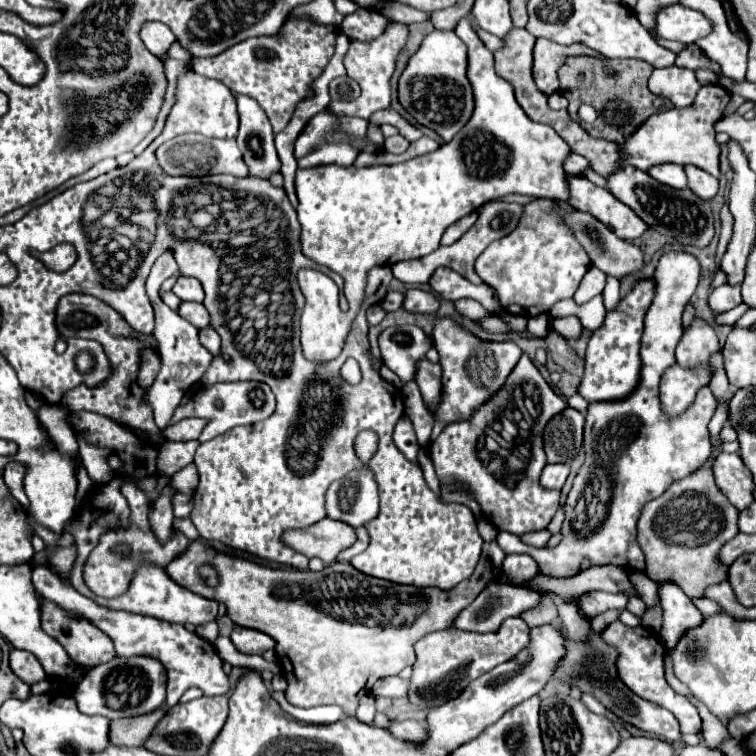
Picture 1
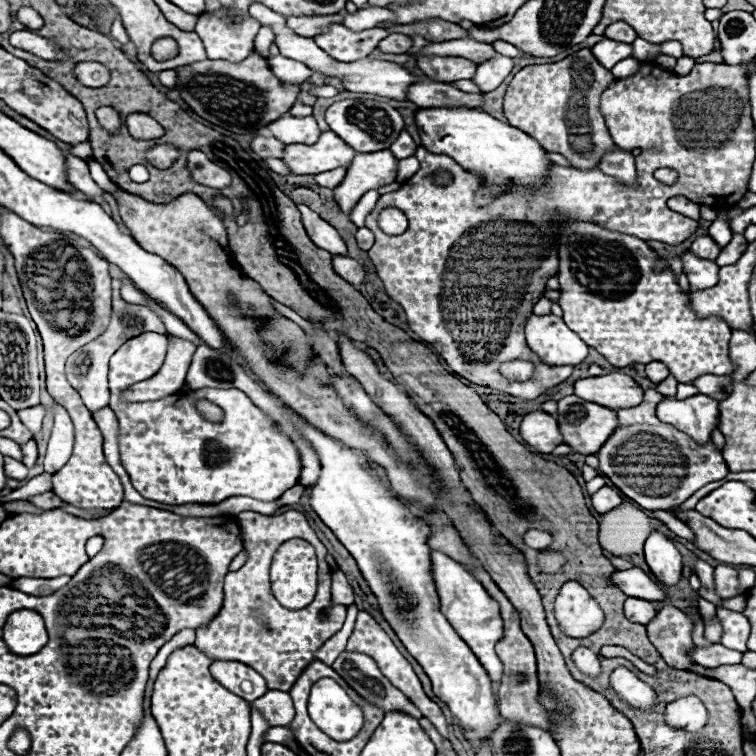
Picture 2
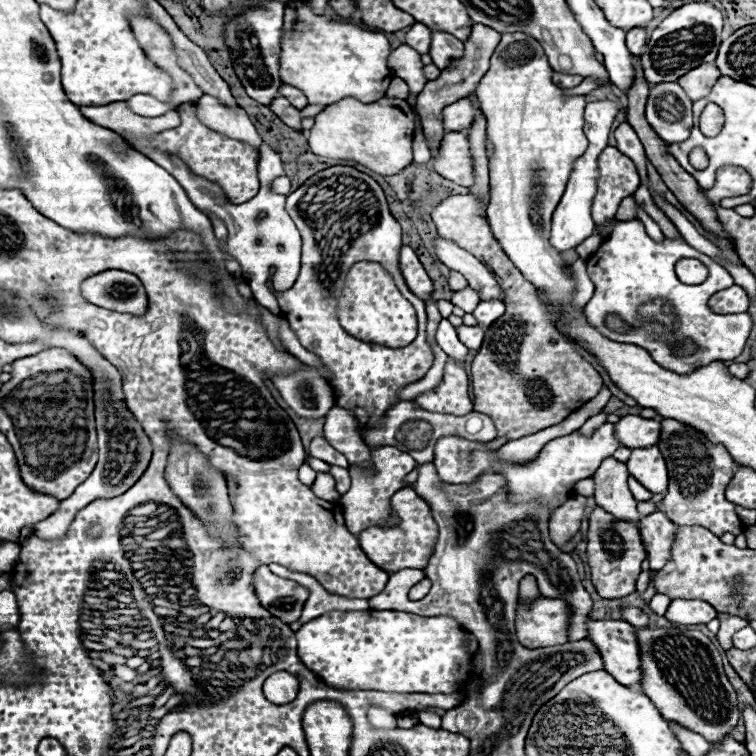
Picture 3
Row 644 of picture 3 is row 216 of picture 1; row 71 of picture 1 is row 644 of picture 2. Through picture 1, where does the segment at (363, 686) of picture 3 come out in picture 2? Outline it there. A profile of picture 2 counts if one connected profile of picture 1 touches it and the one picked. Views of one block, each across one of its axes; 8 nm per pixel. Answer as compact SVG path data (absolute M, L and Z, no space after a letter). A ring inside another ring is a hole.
M432 550L430 552L430 566L432 566L432 580L440 598L440 612L448 618L448 622L454 626L454 630L460 634L460 638L472 648L472 652L478 656L482 666L486 668L492 682L500 682L502 678L502 662L494 652L494 644L502 638L502 618L498 604L486 594L482 584L458 562L454 562L450 556Z

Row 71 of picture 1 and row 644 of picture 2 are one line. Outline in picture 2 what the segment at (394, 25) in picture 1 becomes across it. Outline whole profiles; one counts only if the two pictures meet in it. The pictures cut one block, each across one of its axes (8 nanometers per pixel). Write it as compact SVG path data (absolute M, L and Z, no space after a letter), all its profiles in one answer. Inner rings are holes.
M362 610L362 612L358 614L356 628L354 628L354 632L352 632L352 636L350 636L348 644L346 644L346 650L348 650L348 652L360 652L360 654L366 654L366 656L374 658L374 662L378 664L380 672L392 682L392 686L396 686L396 688L422 712L422 716L428 718L428 720L438 728L438 732L440 732L444 738L448 738L448 726L446 726L446 718L444 718L442 710L438 708L436 702L432 702L432 700L424 694L424 690L422 690L422 686L420 686L420 680L418 680L418 676L414 674L410 662L398 652L398 648L394 646L394 642L390 640L390 636L380 628L380 624L378 624L368 612Z

